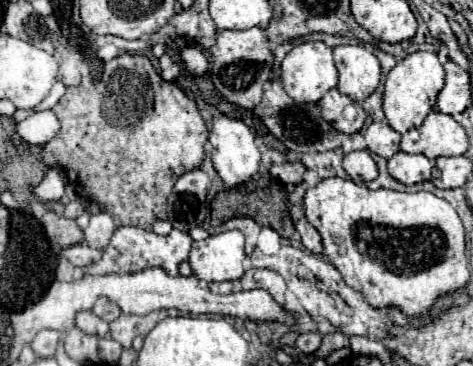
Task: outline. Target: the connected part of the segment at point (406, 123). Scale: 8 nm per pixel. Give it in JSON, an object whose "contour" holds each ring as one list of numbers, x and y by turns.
{"contour":[[414,52,408,54,406,58,402,58,386,76,386,84,384,84,384,114,388,124,404,134,412,128,418,128,426,114,432,110,438,92,444,86,444,68,438,60,436,54,432,52]]}

